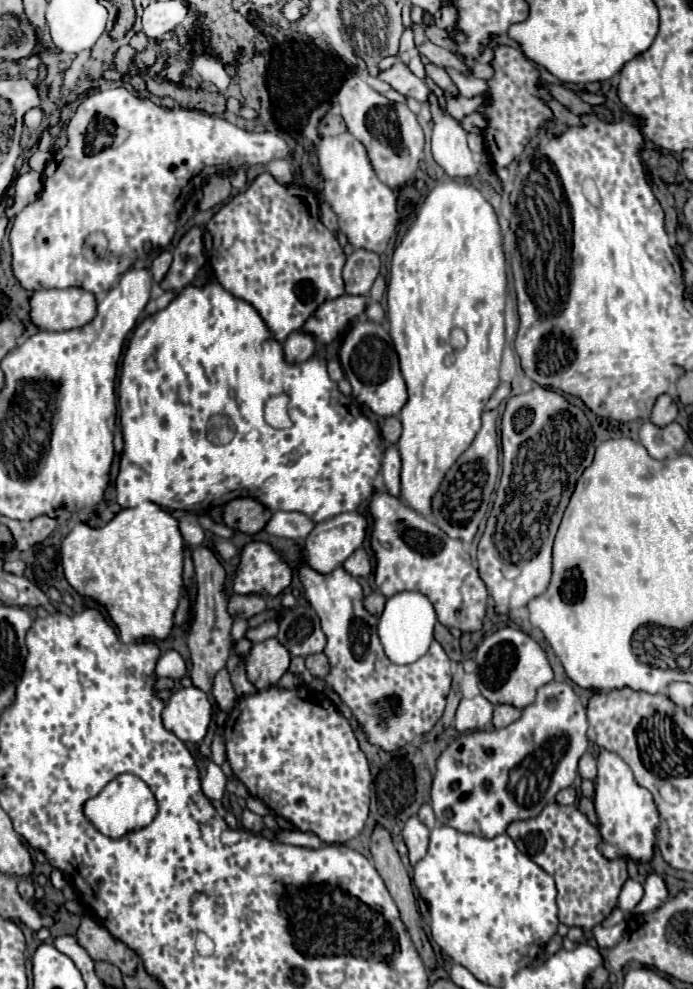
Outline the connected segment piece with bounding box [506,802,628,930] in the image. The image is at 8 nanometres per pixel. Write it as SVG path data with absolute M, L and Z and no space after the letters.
M548 804L536 818L532 820L522 820L522 822L512 822L506 830L506 834L516 842L516 846L530 856L540 868L544 868L554 880L558 888L558 918L566 926L582 926L590 930L594 924L600 924L612 908L618 904L618 894L628 880L628 870L626 870L626 860L616 858L608 860L604 854L600 854L600 830L578 810L578 806L560 806L560 804Z

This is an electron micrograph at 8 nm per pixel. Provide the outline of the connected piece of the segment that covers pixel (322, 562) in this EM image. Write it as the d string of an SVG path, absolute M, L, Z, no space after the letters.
M346 512L316 524L306 538L308 564L328 574L340 566L356 548L362 546L368 530L368 518L360 512Z

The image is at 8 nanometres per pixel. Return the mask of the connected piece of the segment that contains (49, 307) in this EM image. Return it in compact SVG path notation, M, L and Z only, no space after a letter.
M84 288L38 290L30 298L30 316L40 330L72 330L96 316L96 298Z

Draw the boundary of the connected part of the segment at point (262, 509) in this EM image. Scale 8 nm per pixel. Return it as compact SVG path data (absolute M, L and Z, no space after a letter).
M236 498L224 506L222 516L228 528L244 534L258 534L272 518L272 512L254 498Z

